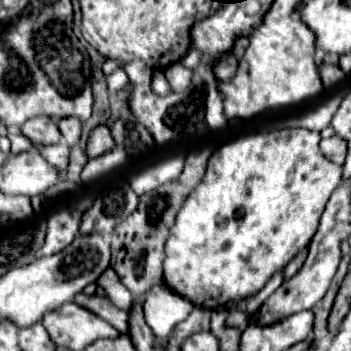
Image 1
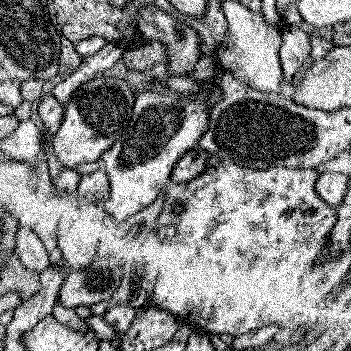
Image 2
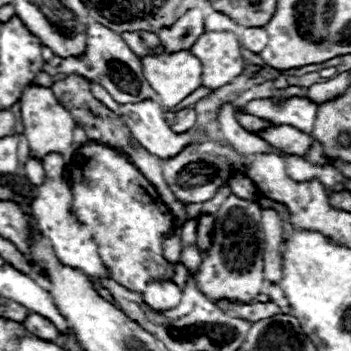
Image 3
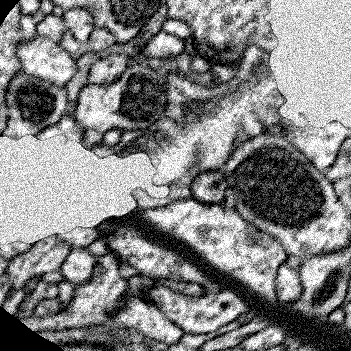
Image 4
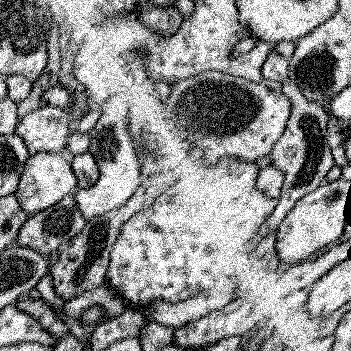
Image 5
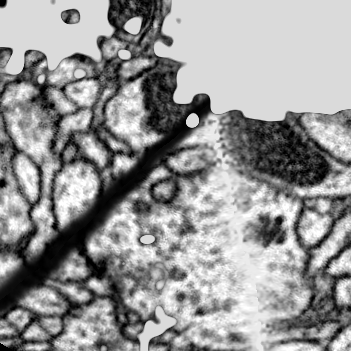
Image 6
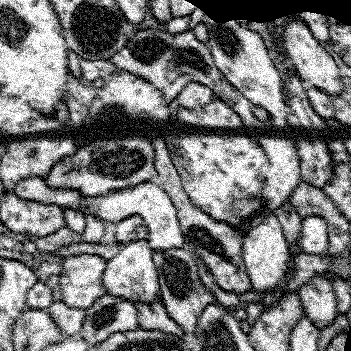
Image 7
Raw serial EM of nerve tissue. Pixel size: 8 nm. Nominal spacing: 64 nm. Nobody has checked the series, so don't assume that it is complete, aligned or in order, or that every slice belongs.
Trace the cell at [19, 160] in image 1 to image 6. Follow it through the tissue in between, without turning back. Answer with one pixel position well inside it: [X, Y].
[84, 93]

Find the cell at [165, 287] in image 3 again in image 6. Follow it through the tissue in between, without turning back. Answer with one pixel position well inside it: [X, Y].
[313, 226]

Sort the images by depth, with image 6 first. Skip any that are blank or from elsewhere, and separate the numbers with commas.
6, 2, 4, 1, 5, 7, 3

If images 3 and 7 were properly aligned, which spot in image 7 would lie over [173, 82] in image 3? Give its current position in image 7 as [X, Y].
[130, 265]

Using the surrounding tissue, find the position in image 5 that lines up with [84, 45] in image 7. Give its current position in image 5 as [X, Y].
[299, 65]

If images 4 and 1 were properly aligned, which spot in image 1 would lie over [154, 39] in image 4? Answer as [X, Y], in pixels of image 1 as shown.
[106, 88]

